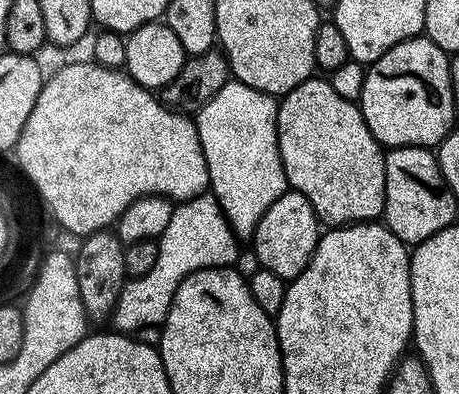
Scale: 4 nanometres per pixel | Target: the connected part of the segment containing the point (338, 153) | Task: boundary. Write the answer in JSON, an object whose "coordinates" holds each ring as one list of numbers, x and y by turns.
{"coordinates":[[312,77,278,100,277,141,290,190,300,191,327,225,350,225,375,221,385,205,384,148,373,137,358,102,340,97,326,79]]}

